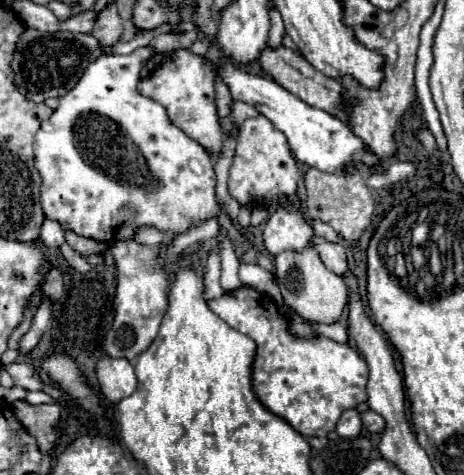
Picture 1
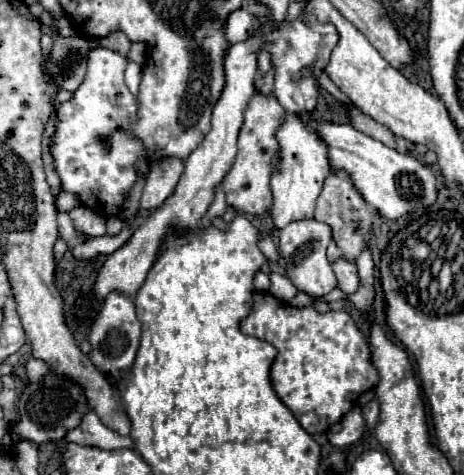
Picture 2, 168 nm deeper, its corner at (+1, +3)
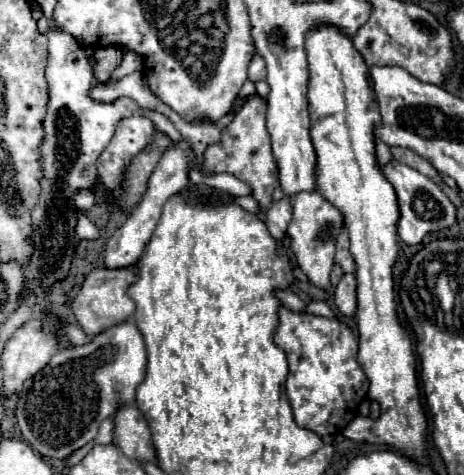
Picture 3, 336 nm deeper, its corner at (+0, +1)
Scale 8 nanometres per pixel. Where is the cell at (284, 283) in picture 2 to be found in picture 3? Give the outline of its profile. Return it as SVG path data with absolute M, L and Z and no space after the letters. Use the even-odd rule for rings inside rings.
M312 300L312 302L306 304L306 310L308 310L310 314L318 314L318 316L326 316L326 318L334 318L332 308L330 308L328 304L324 304L324 302L316 302L316 300Z

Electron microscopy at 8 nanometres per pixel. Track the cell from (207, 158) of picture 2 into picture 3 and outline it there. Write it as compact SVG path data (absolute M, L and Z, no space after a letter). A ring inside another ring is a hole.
M126 266L126 268L116 268L116 270L96 268L86 276L86 280L72 304L74 316L80 322L80 326L86 330L86 334L94 336L94 334L106 330L106 326L132 318L134 302L126 294L126 290L128 290L128 286L132 286L132 282L136 282L136 266Z

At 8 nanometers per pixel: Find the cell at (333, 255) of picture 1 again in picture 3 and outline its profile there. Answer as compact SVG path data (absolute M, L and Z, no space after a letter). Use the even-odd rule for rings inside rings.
M344 274L336 286L334 302L344 316L354 316L356 312L356 278L354 274Z

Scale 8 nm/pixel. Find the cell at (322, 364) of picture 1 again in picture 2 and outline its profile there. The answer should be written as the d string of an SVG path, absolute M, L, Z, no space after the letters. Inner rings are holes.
M255 292L253 312L251 312L251 316L247 316L243 320L241 332L255 336L259 340L265 340L279 350L277 360L271 366L273 388L275 388L277 396L285 402L285 406L293 412L297 422L309 434L327 432L331 424L337 424L355 406L355 398L359 398L367 390L371 390L375 386L375 380L379 380L379 376L375 376L375 368L371 368L371 352L369 352L369 344L367 344L363 332L355 326L353 318L343 310L339 310L339 312L329 310L329 312L321 314L311 306L295 308L289 302L283 302L275 296L271 296L269 292L265 292L265 294Z

